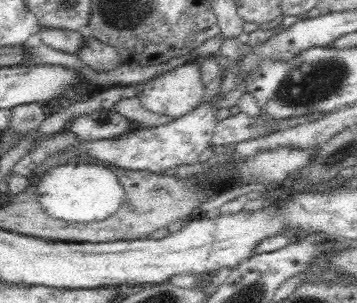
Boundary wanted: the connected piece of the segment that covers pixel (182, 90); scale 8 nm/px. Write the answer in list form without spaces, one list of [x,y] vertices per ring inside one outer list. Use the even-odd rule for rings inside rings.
[[[197,60],[186,62],[185,65],[177,66],[169,73],[161,74],[150,81],[137,83],[135,97],[140,101],[142,107],[151,113],[168,115],[168,117],[179,118],[193,111],[203,101],[204,84],[200,82],[200,62]]]

